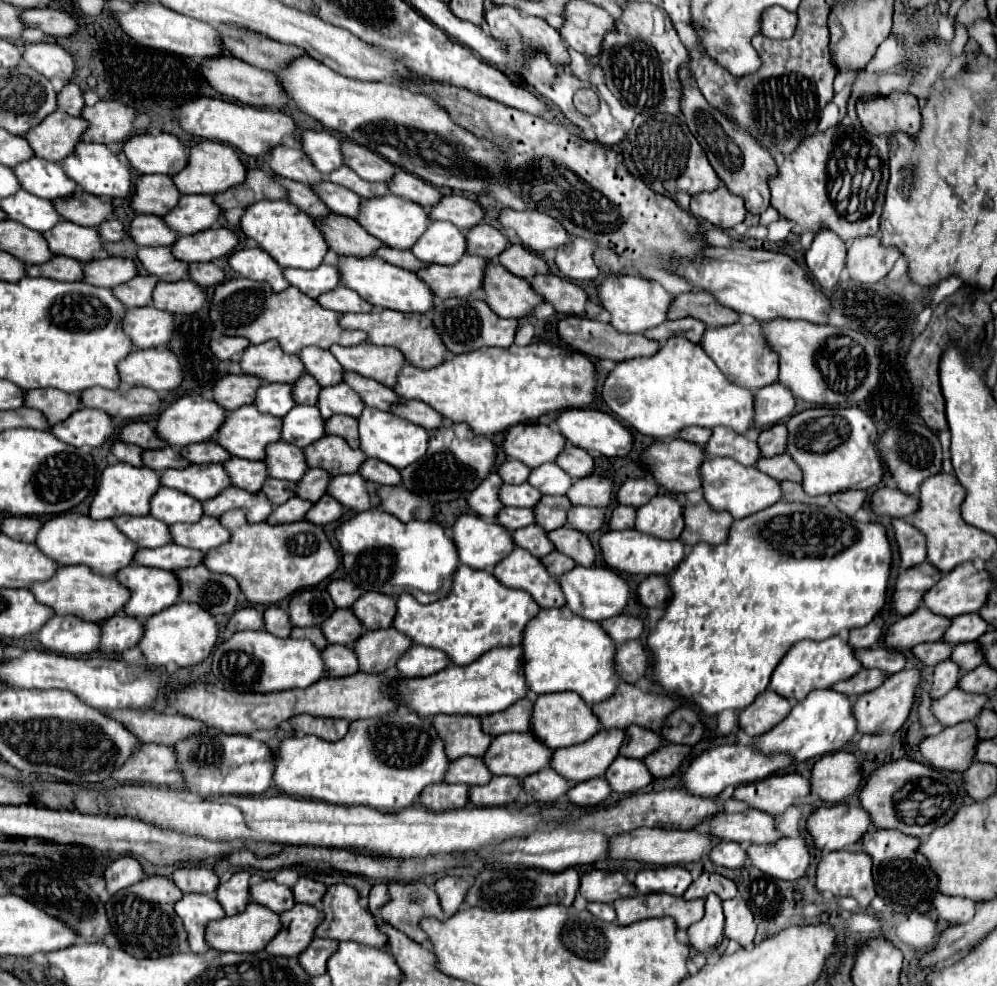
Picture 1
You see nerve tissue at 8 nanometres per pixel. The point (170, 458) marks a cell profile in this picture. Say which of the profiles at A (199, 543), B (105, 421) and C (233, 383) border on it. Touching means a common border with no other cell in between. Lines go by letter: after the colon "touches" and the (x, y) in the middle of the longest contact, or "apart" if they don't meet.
A: apart
B: apart
C: apart

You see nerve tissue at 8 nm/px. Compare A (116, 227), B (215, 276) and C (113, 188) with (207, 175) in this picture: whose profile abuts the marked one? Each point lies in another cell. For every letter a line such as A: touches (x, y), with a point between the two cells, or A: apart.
A: apart
B: apart
C: apart

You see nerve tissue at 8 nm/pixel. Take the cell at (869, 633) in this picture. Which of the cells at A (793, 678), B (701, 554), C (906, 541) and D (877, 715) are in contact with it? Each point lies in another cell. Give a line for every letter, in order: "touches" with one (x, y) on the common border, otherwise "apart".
A: touches (848, 643)
B: touches (862, 626)
C: apart
D: apart

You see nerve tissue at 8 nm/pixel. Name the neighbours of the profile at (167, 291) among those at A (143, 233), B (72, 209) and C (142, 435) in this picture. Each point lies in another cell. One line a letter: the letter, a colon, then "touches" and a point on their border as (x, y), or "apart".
A: apart
B: apart
C: apart

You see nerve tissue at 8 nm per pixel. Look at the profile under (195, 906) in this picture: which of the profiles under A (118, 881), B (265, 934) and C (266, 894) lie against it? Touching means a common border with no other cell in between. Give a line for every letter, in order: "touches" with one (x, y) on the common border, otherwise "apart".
A: apart
B: touches (205, 926)
C: apart

